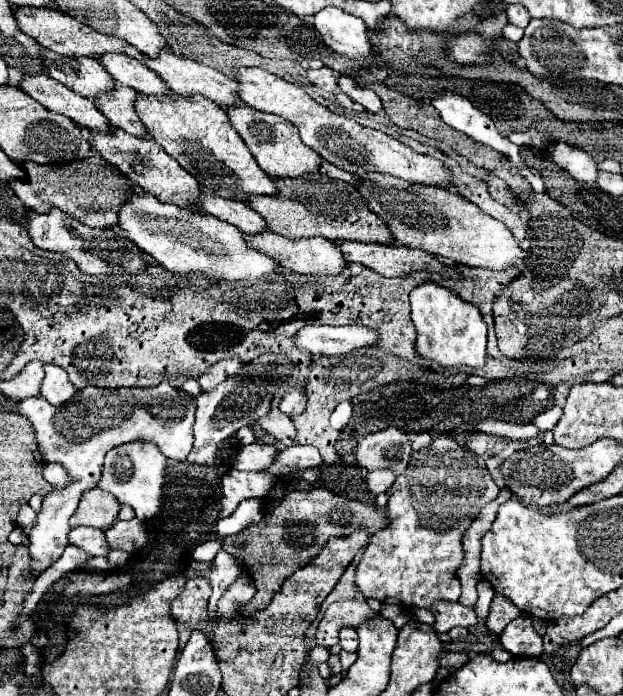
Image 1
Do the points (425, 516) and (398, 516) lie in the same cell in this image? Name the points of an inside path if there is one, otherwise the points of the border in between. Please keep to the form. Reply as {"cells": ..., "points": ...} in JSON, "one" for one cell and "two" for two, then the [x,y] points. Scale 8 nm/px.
{"cells":"one","points":[[411,500]]}

